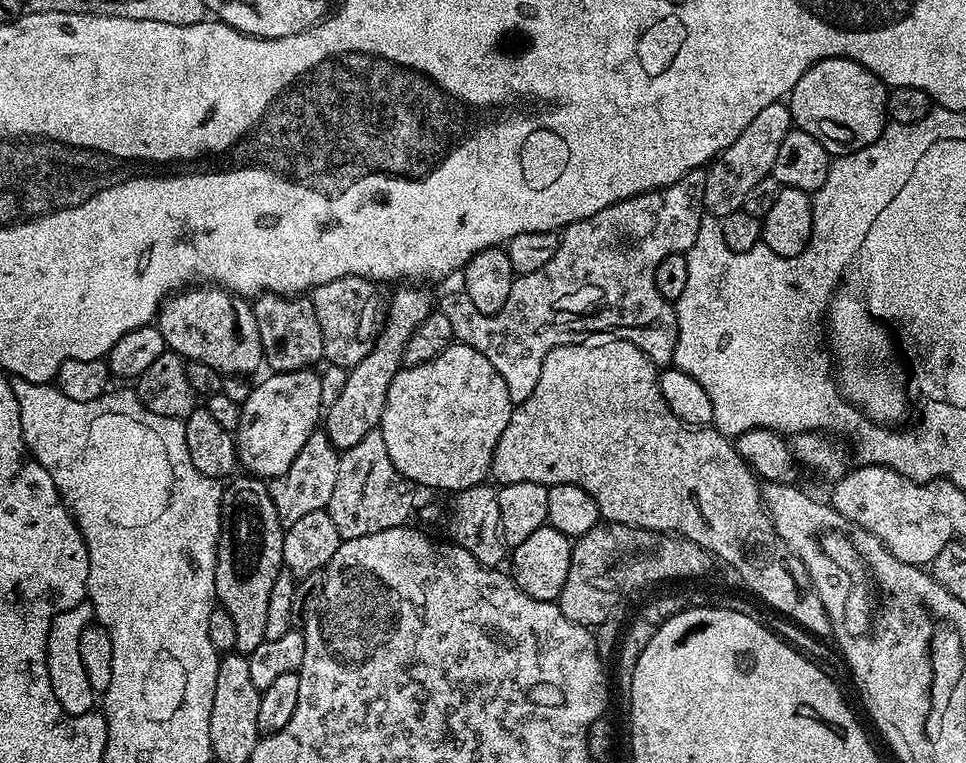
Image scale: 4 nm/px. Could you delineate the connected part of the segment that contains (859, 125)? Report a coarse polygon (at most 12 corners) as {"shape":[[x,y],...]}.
{"shape":[[835,56],[790,93],[792,123],[829,157],[870,146],[889,85]]}

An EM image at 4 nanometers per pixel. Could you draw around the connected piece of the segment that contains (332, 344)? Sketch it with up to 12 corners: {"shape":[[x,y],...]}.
{"shape":[[343,276],[312,289],[324,360],[350,369],[384,325],[377,281]]}

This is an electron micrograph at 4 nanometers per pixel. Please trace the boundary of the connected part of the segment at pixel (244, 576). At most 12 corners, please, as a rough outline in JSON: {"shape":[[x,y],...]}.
{"shape":[[267,483],[224,488],[214,582],[235,651],[265,639],[285,525]]}

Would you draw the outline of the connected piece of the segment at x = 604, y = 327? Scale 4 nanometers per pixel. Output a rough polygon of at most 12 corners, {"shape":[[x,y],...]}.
{"shape":[[704,172],[598,210],[506,306],[438,310],[513,405],[550,350],[611,334],[671,365],[658,262],[687,253]]}

